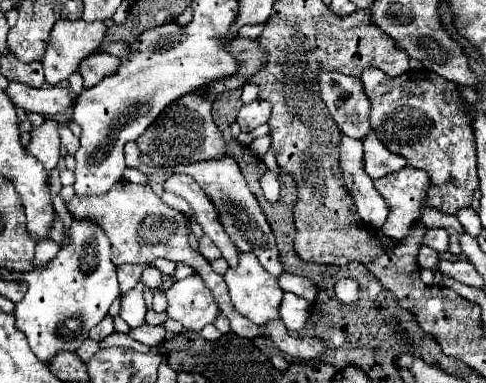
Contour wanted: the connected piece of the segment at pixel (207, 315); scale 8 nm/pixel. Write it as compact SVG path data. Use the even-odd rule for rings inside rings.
M192 275L174 281L164 295L168 301L166 315L182 323L182 327L198 333L204 325L216 321L218 307L210 289L204 285L204 281L200 281L200 277Z

